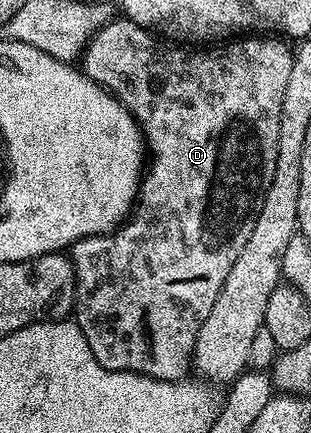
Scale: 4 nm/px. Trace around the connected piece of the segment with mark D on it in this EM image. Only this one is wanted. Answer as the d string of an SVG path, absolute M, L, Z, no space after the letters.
M110 19L108 24L104 24L90 38L89 45L80 57L79 68L100 88L106 88L112 96L116 96L117 101L132 114L144 135L145 147L151 159L144 169L137 198L127 222L101 236L76 240L68 249L67 256L72 261L73 277L77 283L73 295L75 319L79 330L83 330L83 338L87 338L87 346L91 346L91 354L95 354L99 366L112 372L138 372L156 380L177 382L184 377L181 375L185 371L190 371L199 326L203 326L207 314L211 314L211 306L215 306L215 298L219 298L219 290L223 290L223 282L227 282L227 274L231 274L235 258L239 258L247 238L251 238L251 230L255 230L259 210L263 210L265 191L270 188L271 177L275 175L275 158L279 154L279 114L283 93L287 91L287 78L291 78L294 49L288 48L284 39L274 38L269 34L249 34L244 38L233 38L228 42L206 47L204 50L190 50L188 47L174 46L158 38L149 29L141 28L131 19L120 19Z

